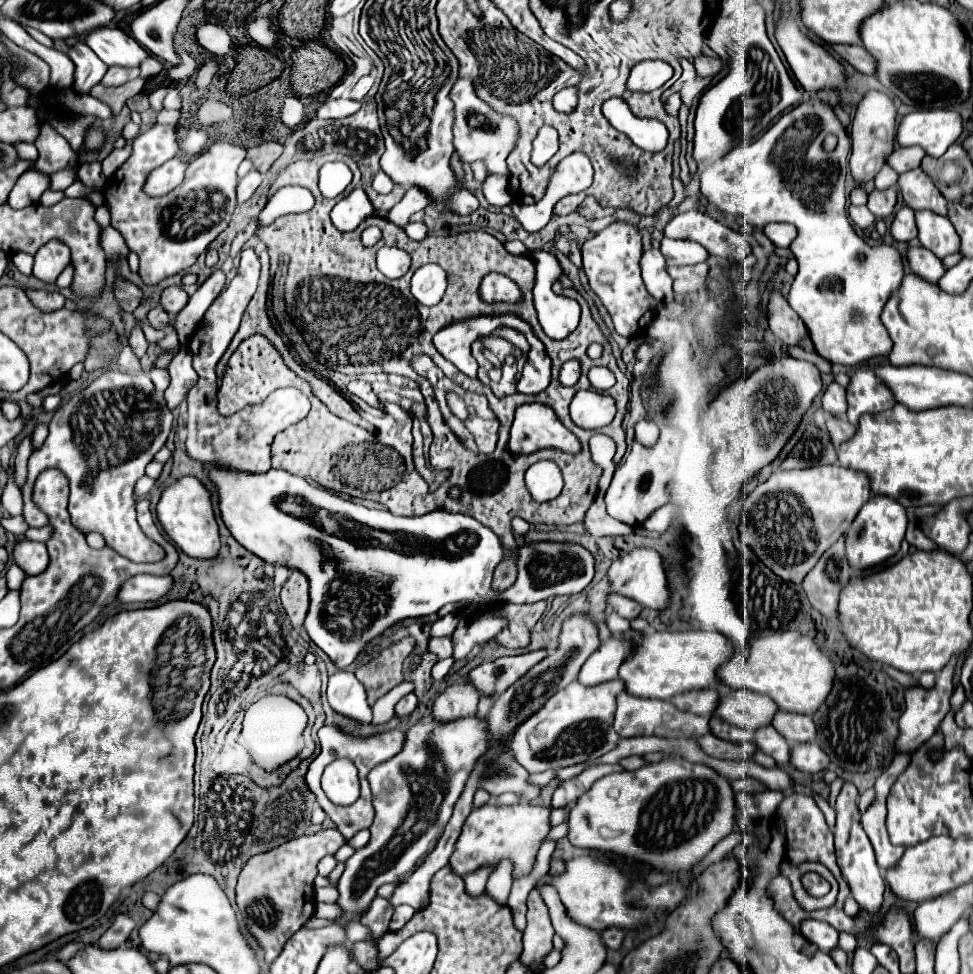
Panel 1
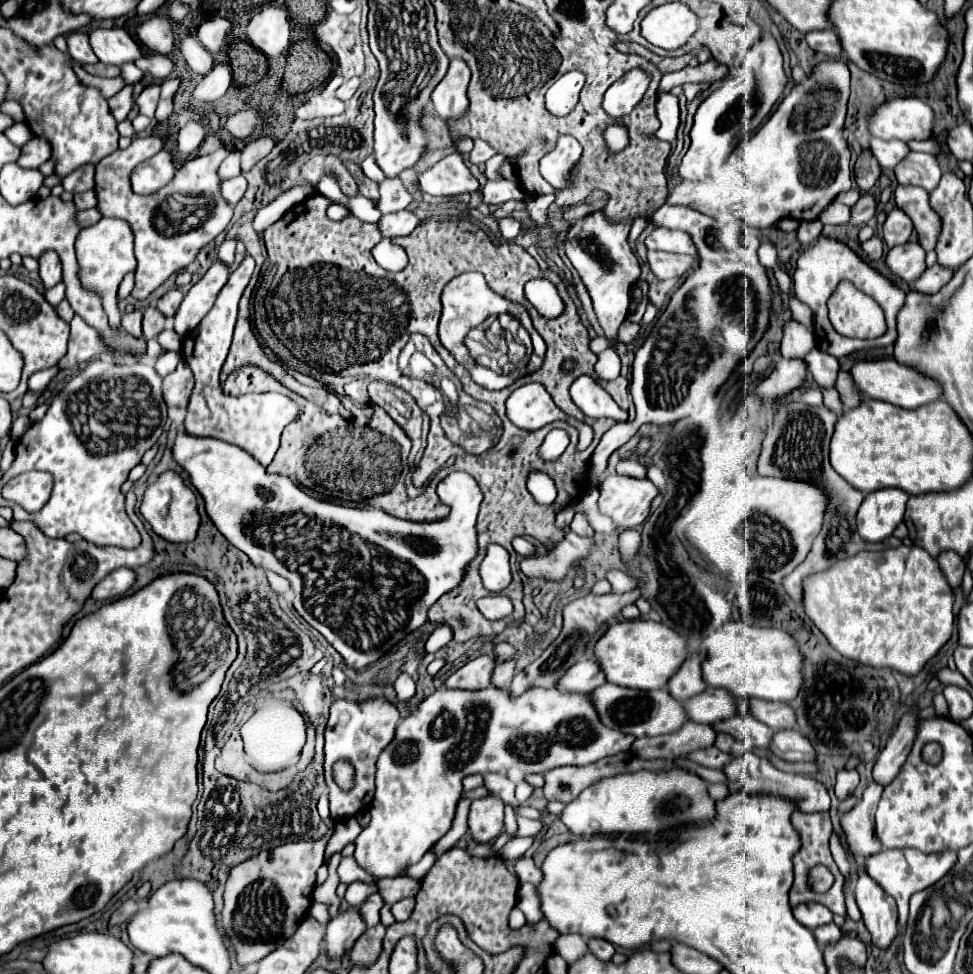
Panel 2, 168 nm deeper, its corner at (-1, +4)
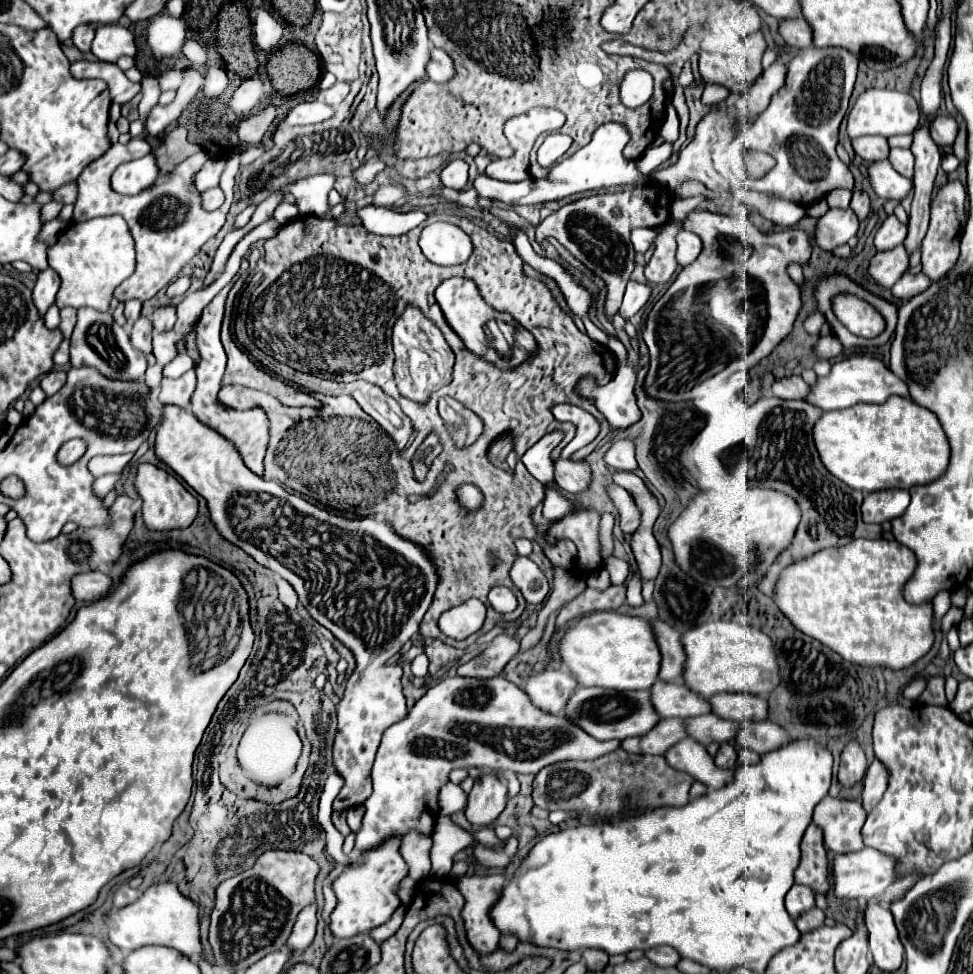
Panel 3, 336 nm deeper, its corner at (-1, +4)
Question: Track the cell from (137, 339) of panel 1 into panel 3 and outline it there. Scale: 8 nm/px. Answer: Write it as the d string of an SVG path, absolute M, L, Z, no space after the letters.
M129 300L129 302L125 304L125 318L127 318L125 328L129 330L139 316L141 316L141 300Z

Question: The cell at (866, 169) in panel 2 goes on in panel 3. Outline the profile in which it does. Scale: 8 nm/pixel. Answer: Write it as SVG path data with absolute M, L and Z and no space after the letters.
M855 190L853 192L853 200L851 200L851 208L859 216L859 220L867 218L867 214L869 214L869 196L867 196L867 192Z

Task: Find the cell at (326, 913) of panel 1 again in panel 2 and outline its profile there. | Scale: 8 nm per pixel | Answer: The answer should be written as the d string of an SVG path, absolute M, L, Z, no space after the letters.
M371 894L363 904L361 904L361 914L367 922L367 926L373 926L379 922L379 910L383 908L385 900L379 894Z

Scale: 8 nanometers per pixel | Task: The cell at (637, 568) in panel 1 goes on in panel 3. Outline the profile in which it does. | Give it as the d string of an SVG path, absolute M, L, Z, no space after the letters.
M613 556L607 558L607 560L603 560L603 568L609 572L611 584L615 584L615 586L623 584L627 580L627 576L629 576L629 564L623 562L623 560L617 560Z

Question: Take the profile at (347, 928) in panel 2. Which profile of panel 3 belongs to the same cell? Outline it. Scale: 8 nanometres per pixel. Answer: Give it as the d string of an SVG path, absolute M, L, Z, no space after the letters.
M389 838L381 848L363 852L357 864L345 868L333 880L333 890L337 894L337 908L331 912L329 930L335 938L353 938L361 932L369 932L385 924L395 908L399 898L395 894L397 884L407 876L407 864L399 854L399 838Z

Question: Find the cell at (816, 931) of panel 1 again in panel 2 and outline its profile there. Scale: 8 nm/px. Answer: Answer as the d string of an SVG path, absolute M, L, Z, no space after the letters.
M817 902L797 904L793 908L793 916L797 918L797 922L807 926L809 930L813 930L813 928L817 928L821 924L829 924L833 920L833 914L829 912L829 908L825 908L823 904L817 904Z

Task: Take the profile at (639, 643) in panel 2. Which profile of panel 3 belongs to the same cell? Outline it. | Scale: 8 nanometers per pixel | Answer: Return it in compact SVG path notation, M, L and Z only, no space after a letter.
M593 612L593 614L589 614L589 616L583 616L575 626L569 626L569 630L565 632L565 636L563 636L563 640L559 642L559 654L561 654L561 658L563 658L563 664L571 670L571 674L579 680L579 684L581 686L601 686L601 688L607 688L607 690L618 690L618 692L625 692L625 690L649 690L649 704L650 701L650 690L651 686L657 682L657 674L659 674L659 664L661 664L661 650L659 650L659 644L657 644L657 640L655 640L655 632L653 632L653 626L649 624L649 620L643 620L643 618L635 618L635 616L625 616L625 614L619 614L619 612Z

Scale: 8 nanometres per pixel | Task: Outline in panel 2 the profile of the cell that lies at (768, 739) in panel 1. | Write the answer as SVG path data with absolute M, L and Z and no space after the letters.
M731 716L727 720L715 722L713 728L723 734L731 734L739 742L743 742L747 748L763 748L767 750L769 746L769 736L773 736L773 730L761 722L757 722L751 716Z

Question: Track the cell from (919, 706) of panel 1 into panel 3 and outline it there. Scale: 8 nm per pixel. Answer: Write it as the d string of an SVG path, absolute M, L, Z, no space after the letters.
M873 760L871 766L867 768L865 780L863 780L863 794L861 794L861 802L865 806L867 812L871 812L871 808L881 800L885 788L887 788L887 772L885 772L885 764L881 764L879 760Z

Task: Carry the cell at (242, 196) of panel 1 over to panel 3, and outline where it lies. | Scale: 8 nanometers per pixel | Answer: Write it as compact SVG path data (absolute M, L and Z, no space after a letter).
M219 186L203 192L201 196L203 196L203 208L205 210L215 210L217 206L221 206L225 202L225 194L223 194L223 190Z

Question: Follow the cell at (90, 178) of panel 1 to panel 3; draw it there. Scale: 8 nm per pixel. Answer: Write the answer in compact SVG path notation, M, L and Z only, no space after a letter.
M69 182L53 192L53 200L59 200L63 204L73 204L77 200L77 182Z

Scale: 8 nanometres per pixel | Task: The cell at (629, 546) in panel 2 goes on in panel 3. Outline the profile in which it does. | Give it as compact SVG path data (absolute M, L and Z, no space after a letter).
M633 572L629 582L627 582L627 604L631 608L643 606L643 596L641 596L641 576L639 572Z

